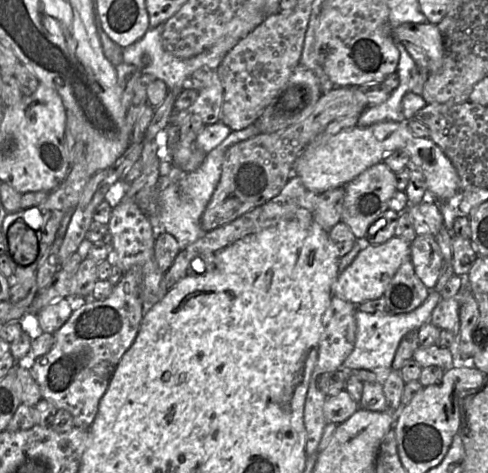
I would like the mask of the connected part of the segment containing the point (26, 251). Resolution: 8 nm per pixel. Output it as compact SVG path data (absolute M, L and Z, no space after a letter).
M22 220L14 222L8 229L8 255L16 265L25 268L33 264L38 253L36 232Z

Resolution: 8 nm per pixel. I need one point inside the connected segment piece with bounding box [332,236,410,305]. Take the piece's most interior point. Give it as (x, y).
(367, 277)

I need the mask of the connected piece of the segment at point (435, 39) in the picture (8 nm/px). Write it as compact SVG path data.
M404 23L392 30L395 43L401 43L418 68L437 72L443 64L444 44L435 24Z

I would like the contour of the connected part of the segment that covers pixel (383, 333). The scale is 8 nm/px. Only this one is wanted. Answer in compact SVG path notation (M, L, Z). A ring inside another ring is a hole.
M430 290L427 299L415 310L403 314L381 312L369 314L359 309L356 311L356 341L351 354L346 358L342 367L347 371L365 369L376 375L377 381L385 381L391 373L394 356L402 338L412 330L419 330L429 322L432 312L441 300L440 292Z

